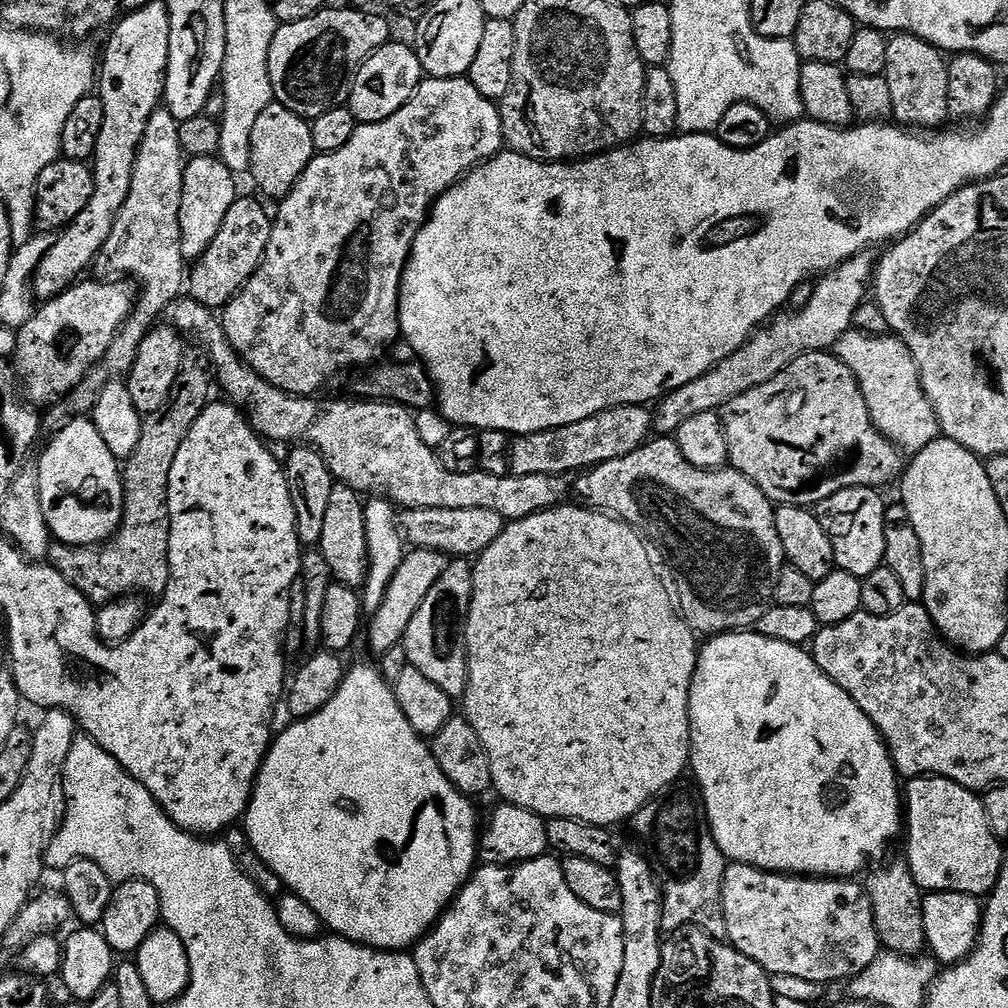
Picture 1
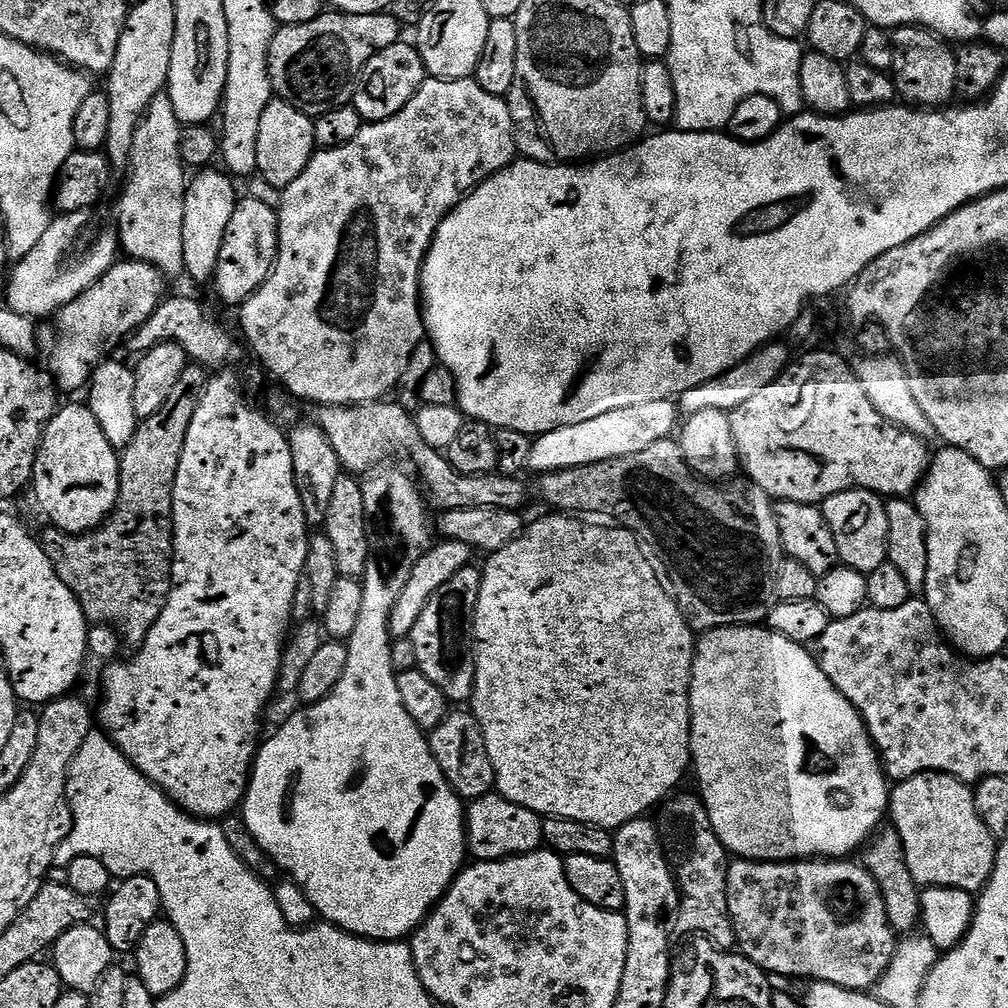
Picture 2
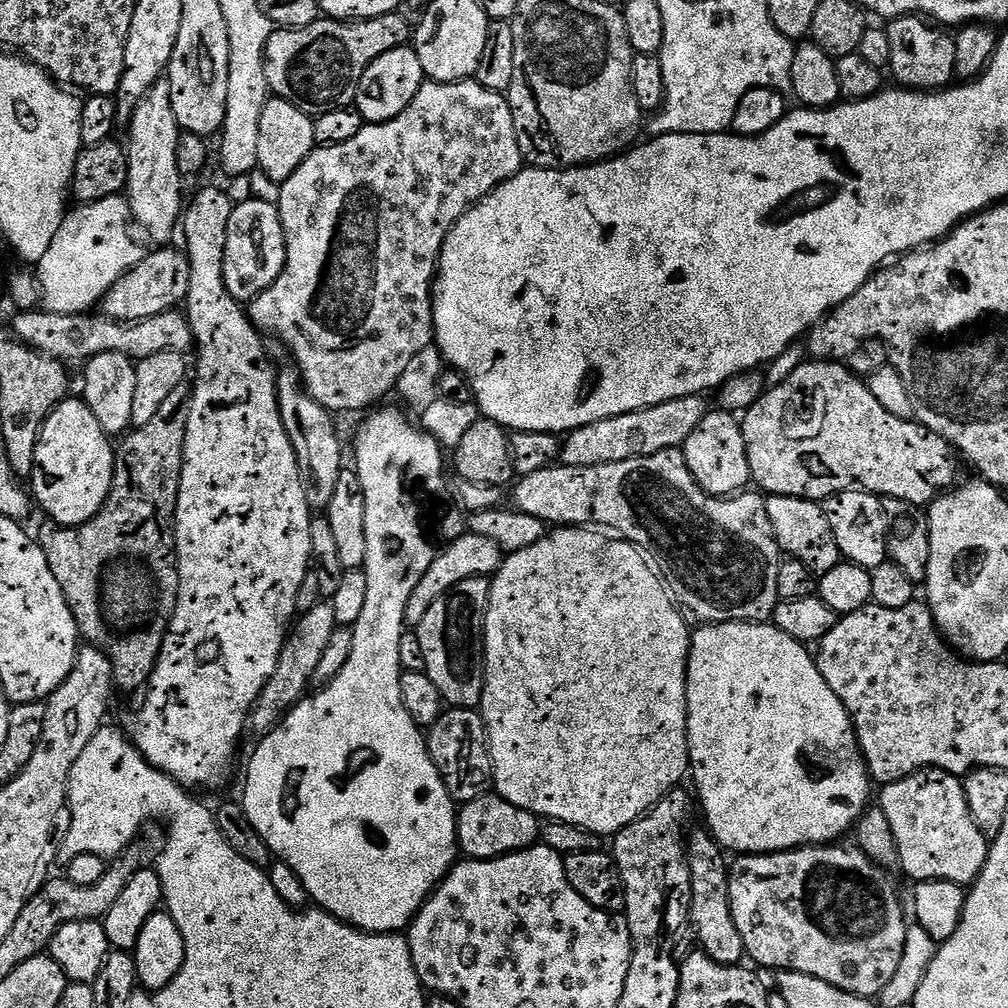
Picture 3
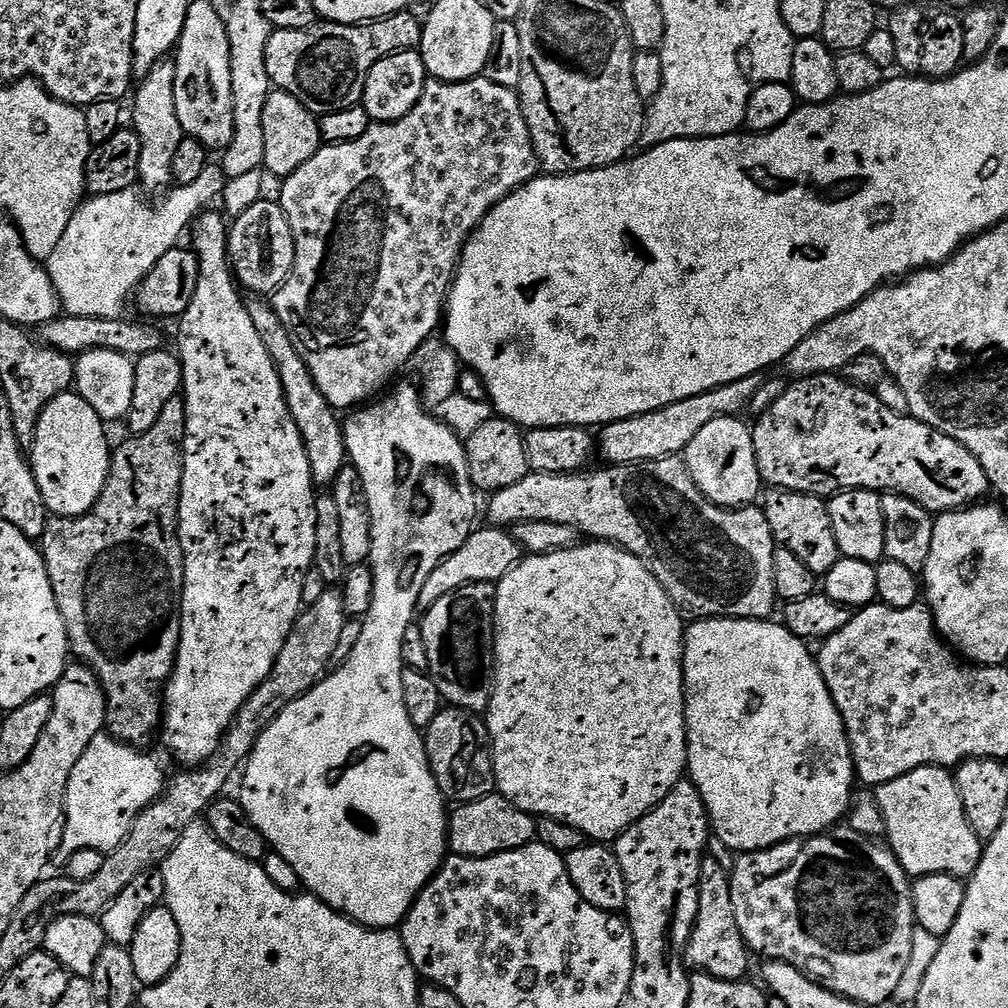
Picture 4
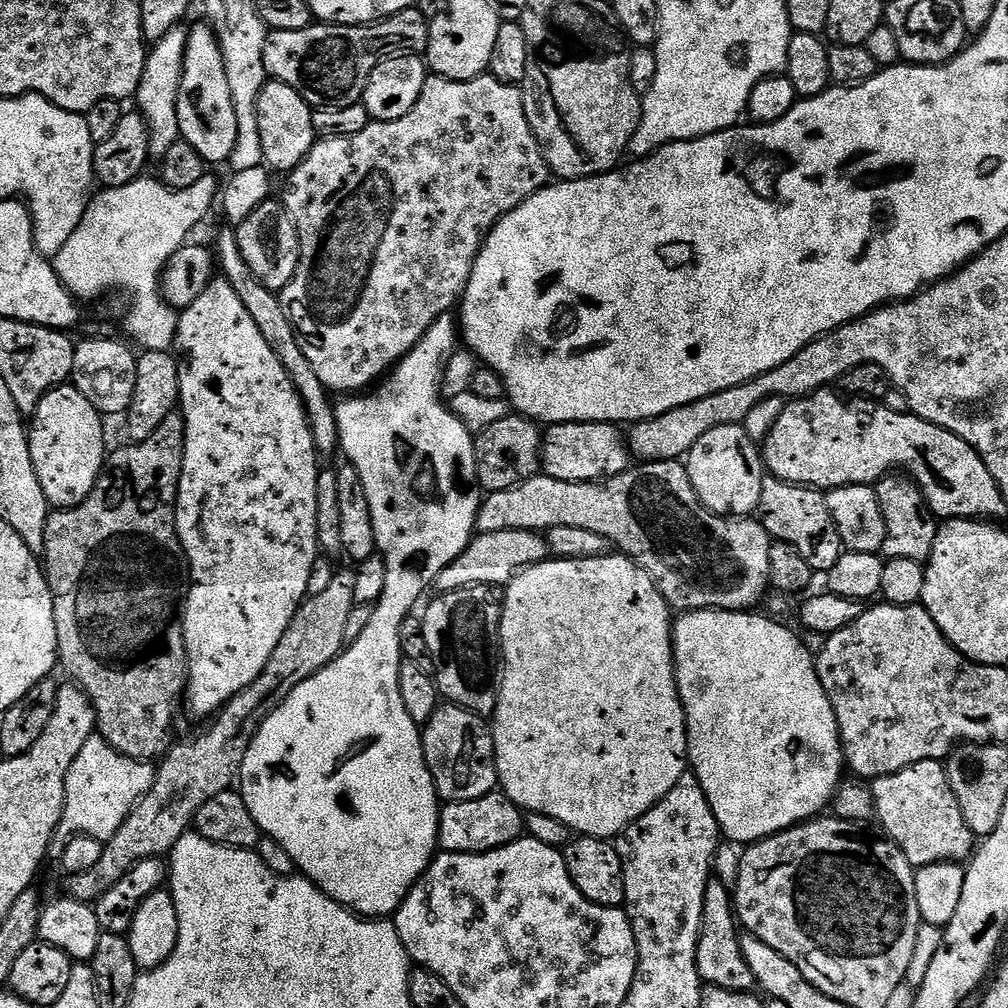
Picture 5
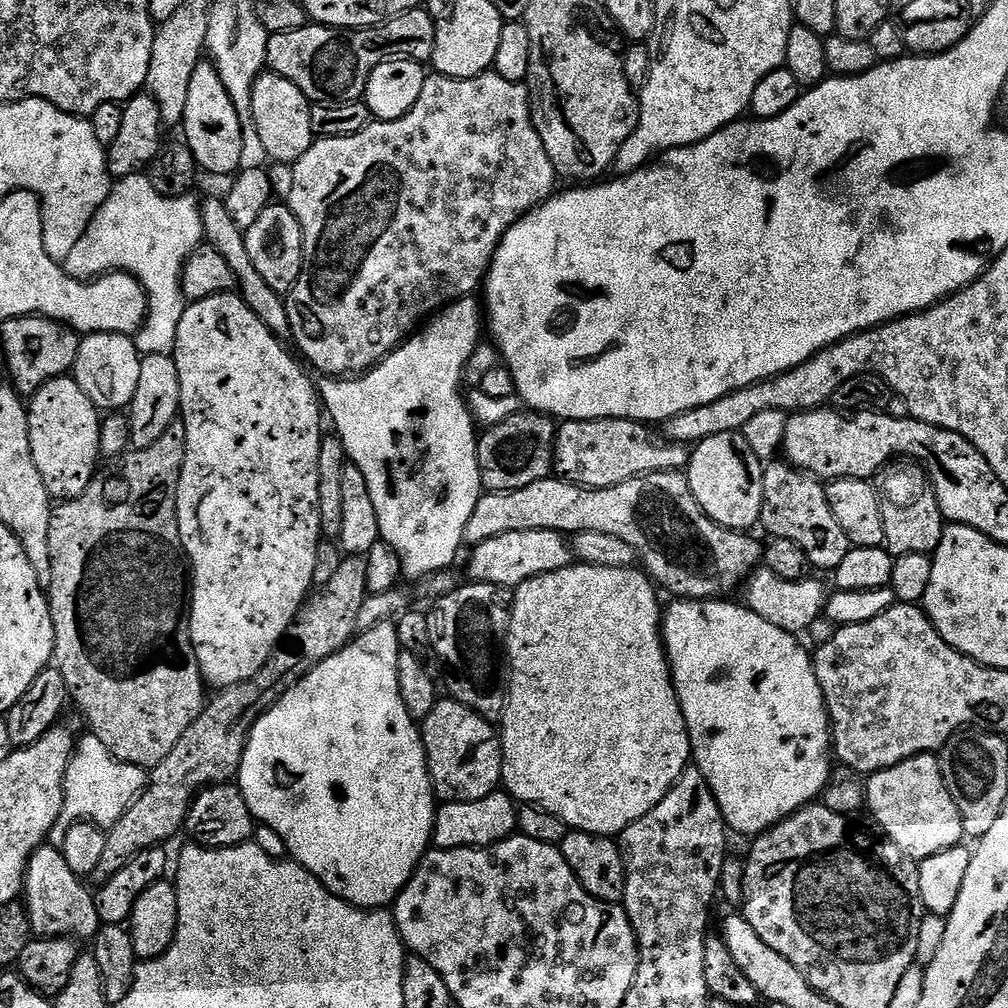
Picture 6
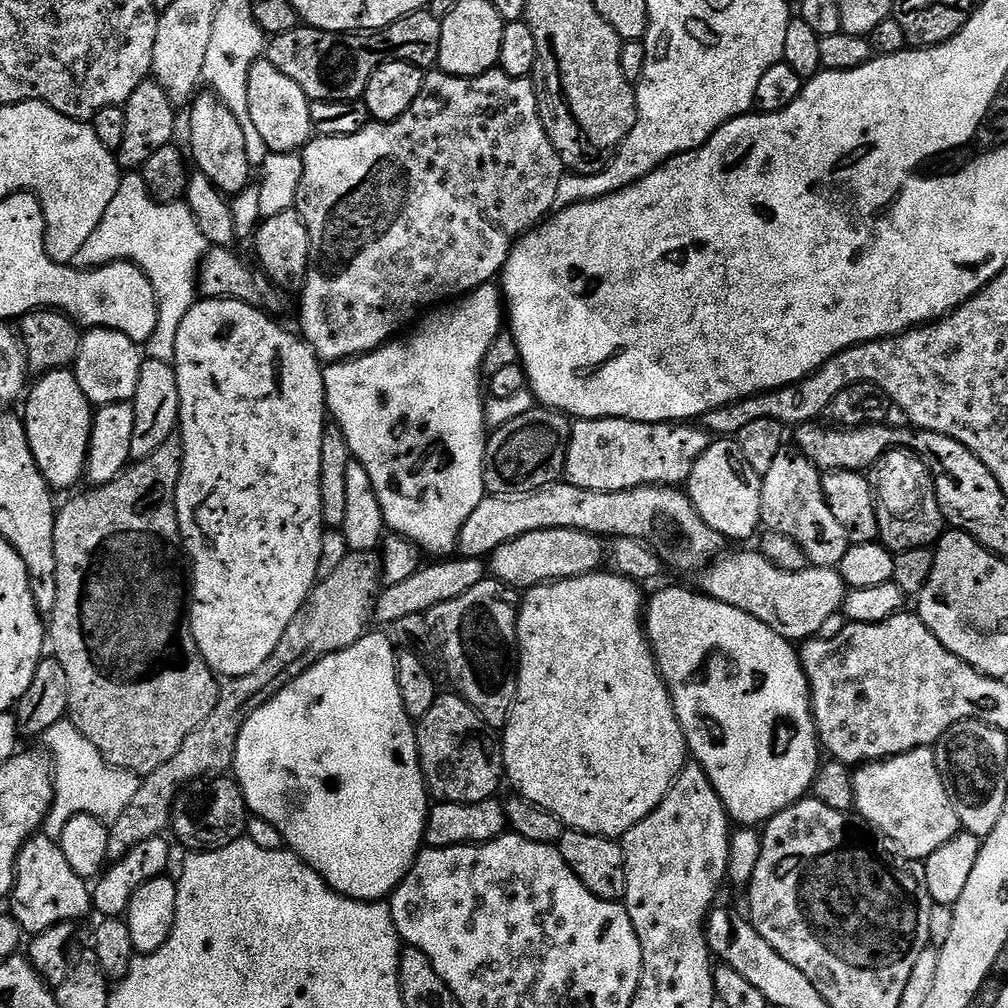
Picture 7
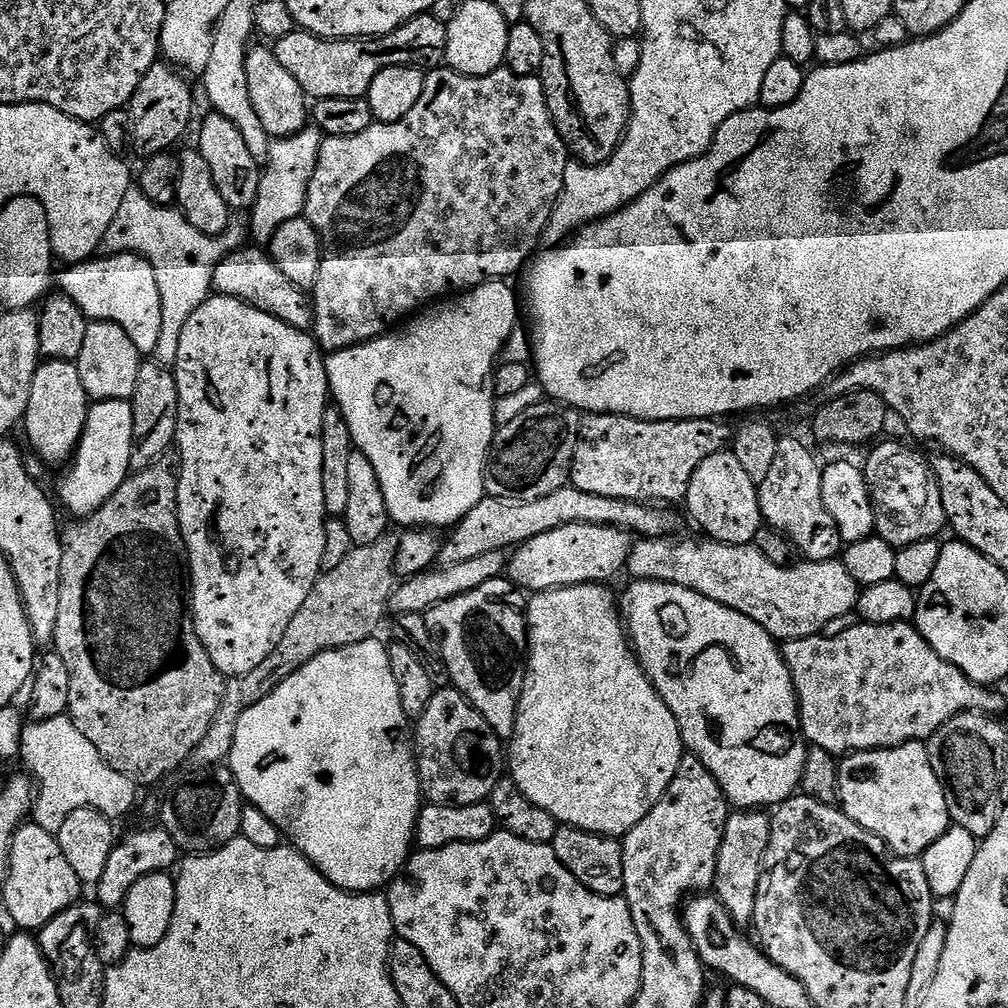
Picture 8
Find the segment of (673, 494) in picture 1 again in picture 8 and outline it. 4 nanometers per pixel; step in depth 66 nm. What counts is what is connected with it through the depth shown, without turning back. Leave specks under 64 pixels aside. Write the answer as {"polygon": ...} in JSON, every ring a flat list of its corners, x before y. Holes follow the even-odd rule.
{"polygon":[[571,486,554,490,554,494,546,494,546,498,533,500,518,501,485,495,484,499,478,502,478,506,474,506,474,510,466,514,466,518,462,518,459,524,447,533,440,551,439,563,443,566,458,566,458,562,466,562,469,558,481,554,490,554,490,550,515,550,530,538,546,534,546,530,558,530,558,526,571,524,613,524,616,528,622,528,640,538,668,538,680,524,679,518,672,512,675,511,668,506,602,498,602,494,582,494,582,490]]}

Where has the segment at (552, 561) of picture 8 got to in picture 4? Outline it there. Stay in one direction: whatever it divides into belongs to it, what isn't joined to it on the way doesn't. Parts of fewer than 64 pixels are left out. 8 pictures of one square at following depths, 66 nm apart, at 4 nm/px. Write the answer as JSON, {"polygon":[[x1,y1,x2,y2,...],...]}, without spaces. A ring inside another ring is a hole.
{"polygon":[[500,526,487,527,477,527,466,538,466,542,458,546,458,550,454,550,441,564,434,566,430,578,426,578,426,583,422,586,421,609,427,610,430,606,434,606,434,602,438,602,438,598,446,598,446,594,467,584,495,585,515,564,520,563,522,547,515,535]]}

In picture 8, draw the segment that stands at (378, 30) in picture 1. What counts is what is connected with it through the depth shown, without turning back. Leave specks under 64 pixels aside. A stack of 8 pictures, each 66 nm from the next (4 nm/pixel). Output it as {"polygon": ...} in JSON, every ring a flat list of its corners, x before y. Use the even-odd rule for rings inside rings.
{"polygon":[[430,14,408,20,398,30,375,38,355,40,327,40,313,32,297,30,280,36,274,51,278,62,302,86,305,97,313,101,326,98,367,97,370,82,378,78,384,68,410,66,431,70,439,68,446,61,446,38,448,25,438,22]]}

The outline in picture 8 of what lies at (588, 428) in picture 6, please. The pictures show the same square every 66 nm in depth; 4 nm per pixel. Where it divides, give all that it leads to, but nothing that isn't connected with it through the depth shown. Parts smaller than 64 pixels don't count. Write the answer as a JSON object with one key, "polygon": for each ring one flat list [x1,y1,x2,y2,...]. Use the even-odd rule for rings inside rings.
{"polygon":[[601,412,585,415,580,422,578,450,574,452,571,487,582,490,582,494,602,494,602,498,618,498,619,500,629,500,639,504,654,504,657,506,683,505,688,499,690,478,694,478,694,470,698,470,698,466,702,466,702,462,706,462,706,458,710,458,710,454,718,454,729,447,734,432,732,428,730,430,724,424,727,423,721,422,716,418,711,420,639,420,633,416,615,416,614,414,602,414]]}

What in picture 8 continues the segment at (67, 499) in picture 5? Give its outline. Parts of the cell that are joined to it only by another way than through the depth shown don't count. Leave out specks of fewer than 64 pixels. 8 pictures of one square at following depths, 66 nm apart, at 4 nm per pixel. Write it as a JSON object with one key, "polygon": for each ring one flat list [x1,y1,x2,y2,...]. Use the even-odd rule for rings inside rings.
{"polygon":[[44,360,34,374,34,386,30,386,30,406,26,406,22,421,29,446,46,463,67,465,80,445,89,407,90,397,82,386,75,363,71,360]]}

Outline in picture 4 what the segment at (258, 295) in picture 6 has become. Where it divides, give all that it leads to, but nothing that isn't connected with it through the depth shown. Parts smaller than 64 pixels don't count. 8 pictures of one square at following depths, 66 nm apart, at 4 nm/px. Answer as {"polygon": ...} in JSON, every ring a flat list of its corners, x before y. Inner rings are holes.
{"polygon":[[252,298,247,301,250,322,254,322,254,330,258,330,258,338,262,338,262,346,274,358,274,366,278,370,278,378,282,382,282,390,286,394,286,402,290,406,290,418,298,426,302,434,302,442,306,446,306,458,310,458,310,474,312,482,317,486,331,486,338,474,346,467,346,449,344,446,344,430,337,409,326,402,322,390,314,382,314,374,310,370,305,353,296,349,292,341,293,333,278,318,271,303,264,298]]}

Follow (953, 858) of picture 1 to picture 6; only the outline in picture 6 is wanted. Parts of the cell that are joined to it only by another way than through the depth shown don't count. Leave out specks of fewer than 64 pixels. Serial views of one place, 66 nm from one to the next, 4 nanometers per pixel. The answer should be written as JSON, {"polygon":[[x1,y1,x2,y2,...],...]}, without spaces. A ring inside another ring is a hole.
{"polygon":[[932,754,915,756,893,768,871,773,866,780,866,808,869,813,872,811,872,816,876,819,875,827,887,839,894,841,898,850,917,862,947,848,957,847,965,839,962,814,958,814,958,806,954,806,954,798,950,798,950,790,946,790,940,761]]}

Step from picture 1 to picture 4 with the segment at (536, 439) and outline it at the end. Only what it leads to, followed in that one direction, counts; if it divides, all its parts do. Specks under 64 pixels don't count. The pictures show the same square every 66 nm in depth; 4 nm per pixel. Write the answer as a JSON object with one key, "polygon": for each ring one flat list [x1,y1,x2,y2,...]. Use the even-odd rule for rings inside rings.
{"polygon":[[763,375,747,376,733,384,718,386,706,394,674,402,665,408,659,408,634,418,622,418,613,424,605,424,598,432,598,452,605,456,609,465,637,464,647,460,661,460,667,456,680,456,690,441,698,435,702,426,714,422,719,416,740,416,749,407,754,394,762,386]]}

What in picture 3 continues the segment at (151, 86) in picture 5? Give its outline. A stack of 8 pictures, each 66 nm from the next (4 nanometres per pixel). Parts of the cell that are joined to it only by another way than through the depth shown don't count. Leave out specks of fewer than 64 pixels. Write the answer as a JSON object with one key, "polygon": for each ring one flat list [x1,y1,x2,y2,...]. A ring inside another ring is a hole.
{"polygon":[[167,78,160,79,160,81,158,81,156,85,154,85,152,89,150,89,146,94,146,98,142,98,138,102,138,106,131,114,130,123,132,123,132,125,130,125,128,128,129,140,126,140,126,151,128,153,128,186,126,189,126,199,128,201,128,209,132,211,133,221,135,221,137,225,140,223,141,226,144,227,146,231,148,231,149,238,154,242,153,245,164,246,167,245,169,241,171,241,168,239,171,238,172,231,174,231,175,228,177,231,178,225,182,220,182,209,186,204,186,196,185,200,183,196,185,181,182,179,180,171,178,170,178,138,180,137,182,129,180,127,180,123,178,122,178,118,174,118,174,102,170,102,170,82,167,80]]}

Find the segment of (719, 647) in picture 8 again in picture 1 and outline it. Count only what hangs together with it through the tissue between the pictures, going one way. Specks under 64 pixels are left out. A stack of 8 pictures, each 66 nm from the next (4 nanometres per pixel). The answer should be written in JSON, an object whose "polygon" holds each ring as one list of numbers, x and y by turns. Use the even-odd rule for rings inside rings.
{"polygon":[[755,630,724,632,721,636,711,637,705,644,708,645,706,645,705,648,703,645,703,647,699,649,696,657,696,669,694,670,694,678,690,686,690,738,692,739,690,772,691,775,696,775,697,782,695,781,695,783,698,785,700,795,704,798,704,805,708,811,708,821,712,827,712,833,725,858,737,864,749,864,755,868,761,868,764,872,782,872,785,874,810,876,813,878,856,878,859,877,859,872,867,866,868,856,870,859,876,860,875,862,883,861,885,859,884,851,887,850,888,843,890,843,899,832,901,835,902,829,906,824,906,812,902,807,902,780,896,771,895,764,892,763,892,755,888,752,888,745,884,743,879,730,874,726,874,722,870,722,870,718,867,714,860,709,858,702,854,702,854,698,850,698,850,694,846,694,846,690,842,690,842,686,838,686,830,679,829,676,817,666,816,659,812,657,811,651,805,650,801,645,774,642,774,638,766,638,762,634,758,634]]}

